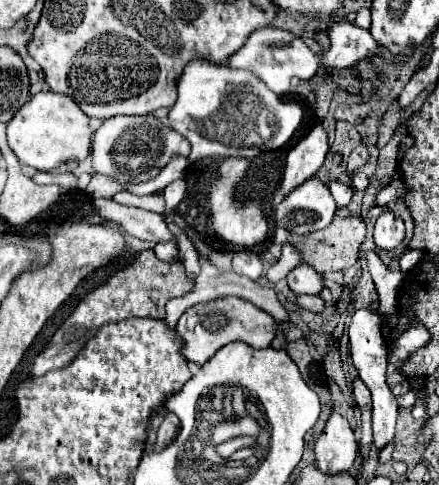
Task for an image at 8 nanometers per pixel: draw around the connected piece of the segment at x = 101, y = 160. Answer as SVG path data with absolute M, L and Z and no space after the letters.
M115 116L105 120L93 138L93 170L117 180L123 188L127 184L141 184L155 178L171 158L189 156L191 144L179 132L169 128L165 122L147 116Z

